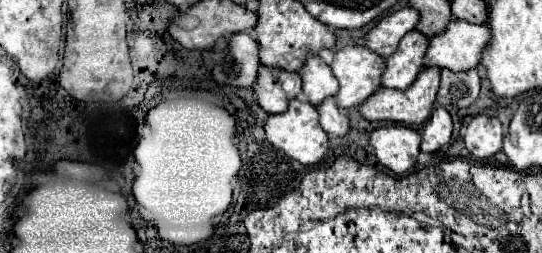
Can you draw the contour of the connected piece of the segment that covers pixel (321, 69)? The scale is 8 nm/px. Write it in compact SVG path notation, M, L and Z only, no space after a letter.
M310 54L300 76L302 76L304 98L312 106L320 106L328 96L338 94L338 80L334 78L330 66L320 60L320 56Z

